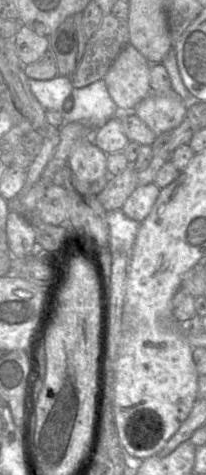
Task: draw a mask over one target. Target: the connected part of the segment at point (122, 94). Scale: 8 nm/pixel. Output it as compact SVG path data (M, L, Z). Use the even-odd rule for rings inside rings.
M130 43L119 53L104 77L120 112L132 112L151 92L148 60Z

